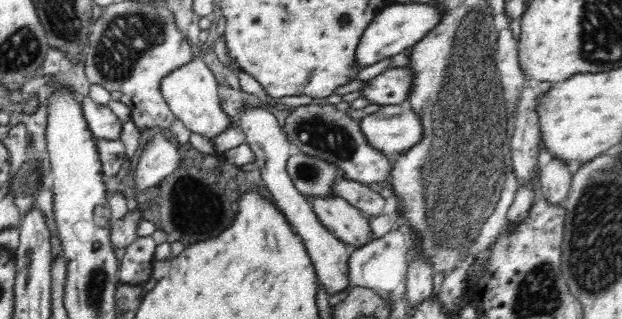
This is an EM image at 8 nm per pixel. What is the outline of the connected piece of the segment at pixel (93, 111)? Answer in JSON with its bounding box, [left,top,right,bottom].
[78,96,123,139]

